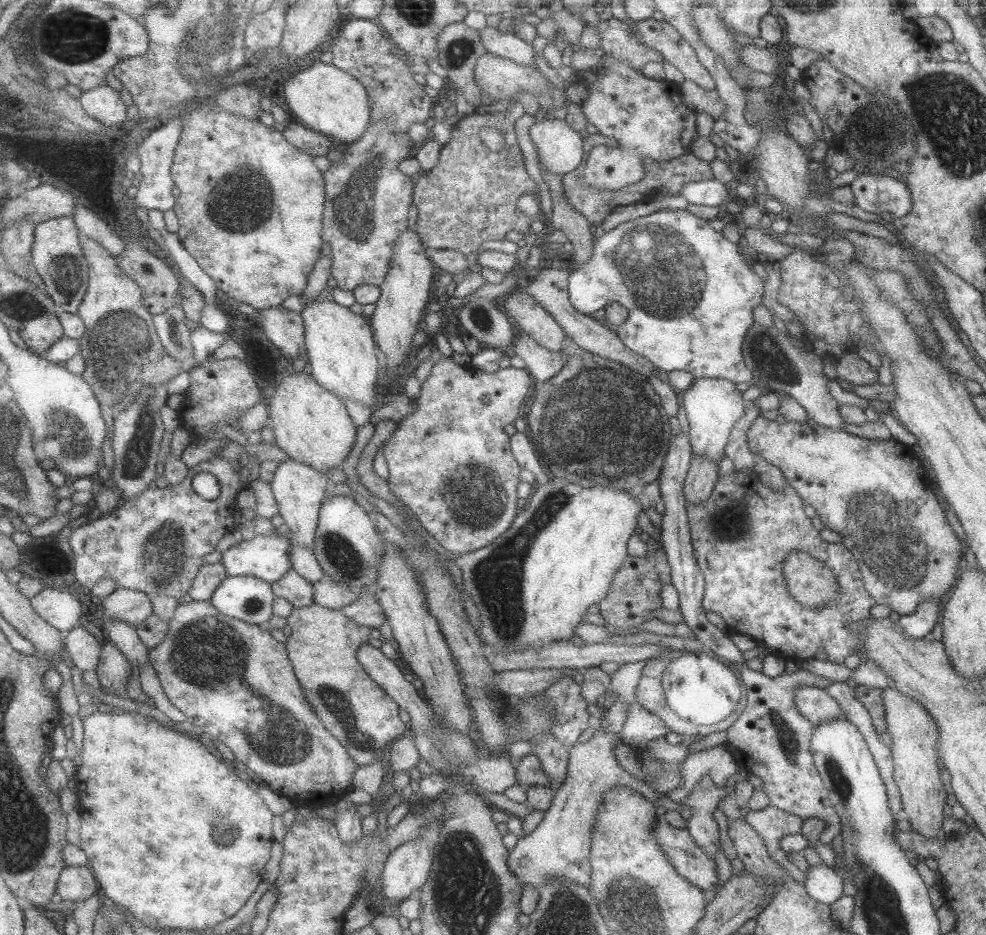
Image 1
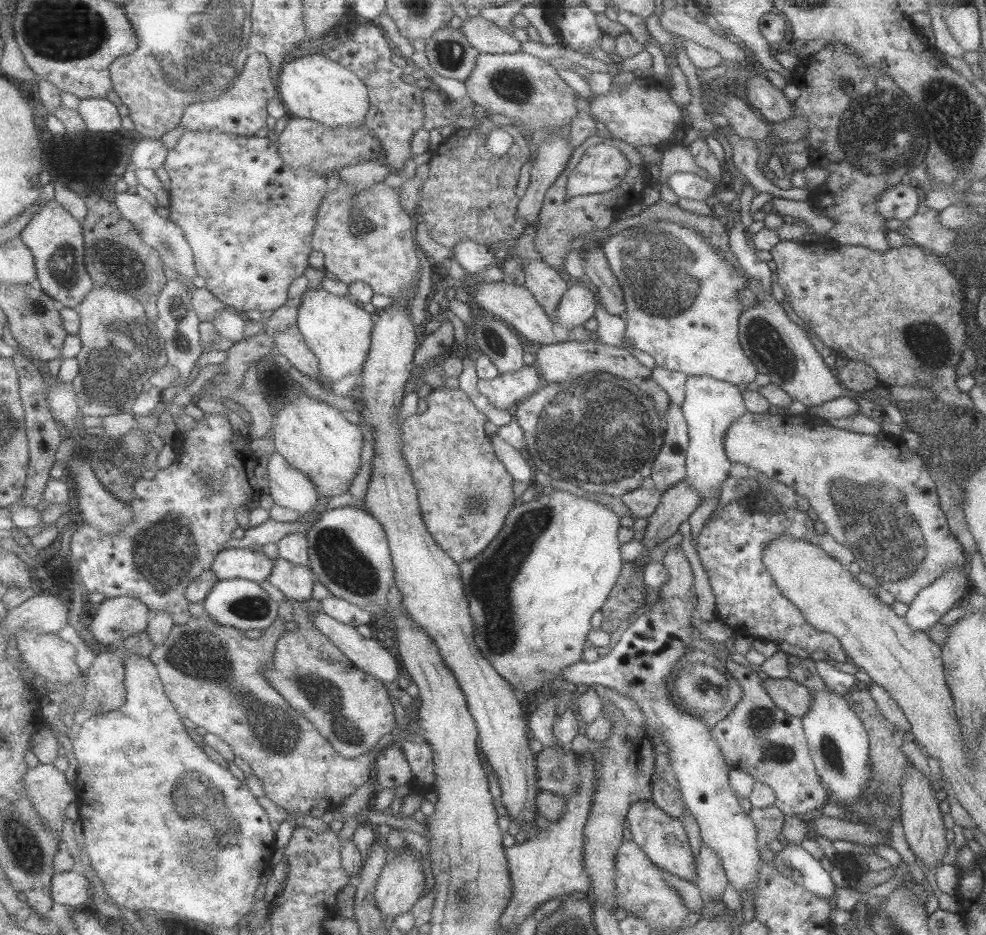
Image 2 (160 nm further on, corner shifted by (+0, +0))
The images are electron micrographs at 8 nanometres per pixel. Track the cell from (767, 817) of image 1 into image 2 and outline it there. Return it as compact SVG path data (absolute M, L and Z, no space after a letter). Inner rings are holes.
M769 805L766 808L751 807L748 813L755 823L760 858L764 862L770 862L775 852L769 851L766 844L780 833L784 823L784 814L775 805Z

